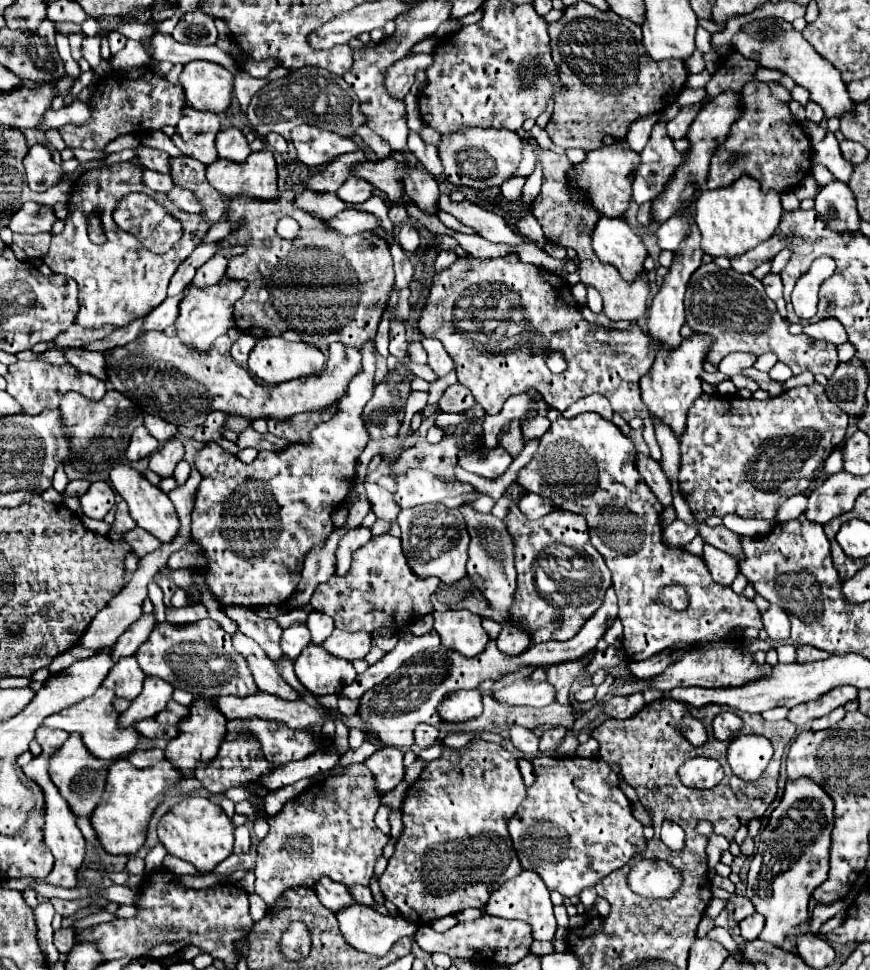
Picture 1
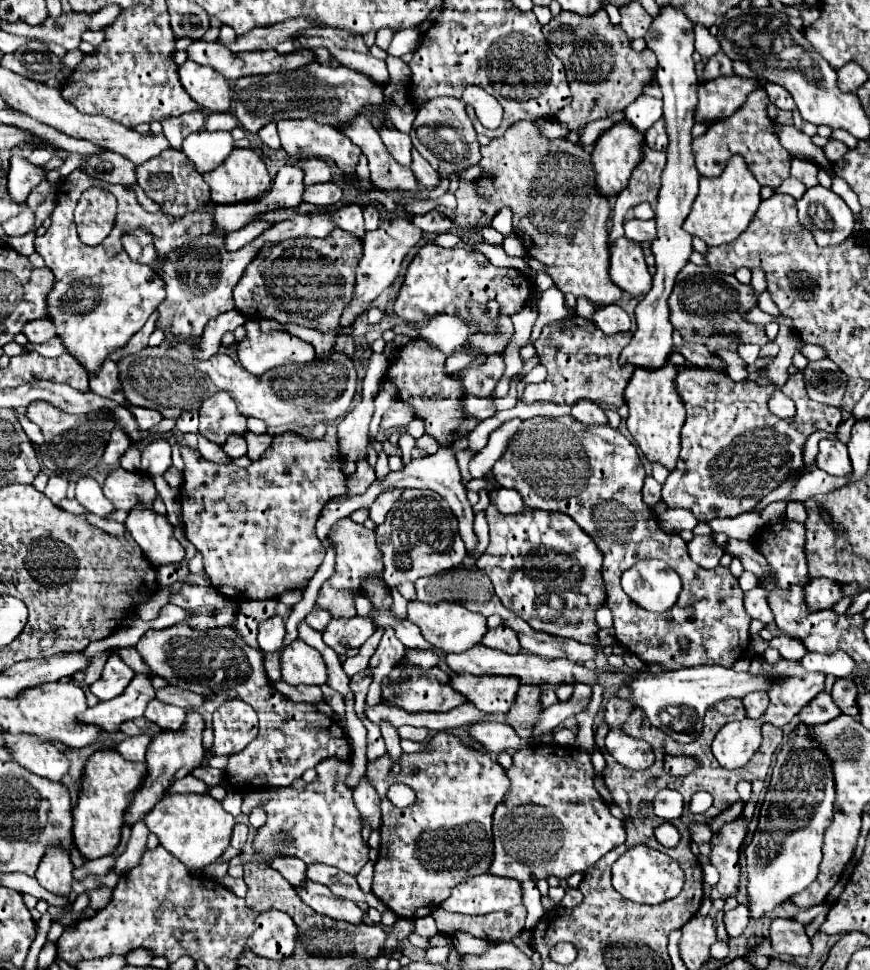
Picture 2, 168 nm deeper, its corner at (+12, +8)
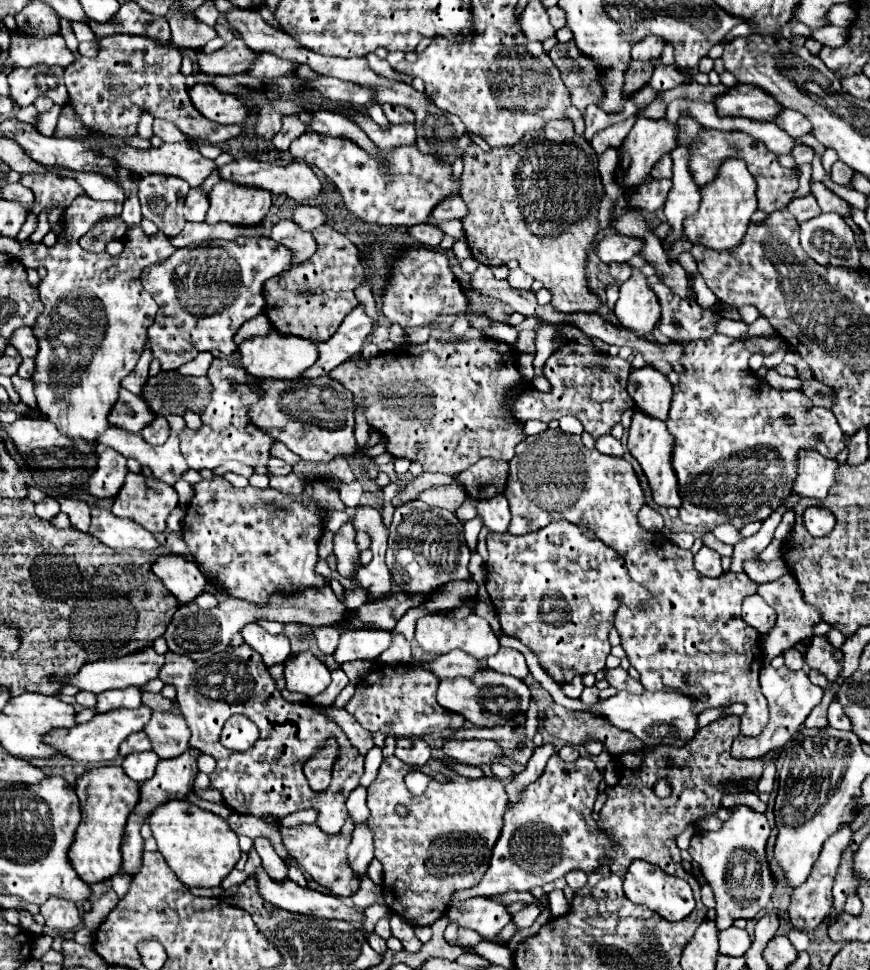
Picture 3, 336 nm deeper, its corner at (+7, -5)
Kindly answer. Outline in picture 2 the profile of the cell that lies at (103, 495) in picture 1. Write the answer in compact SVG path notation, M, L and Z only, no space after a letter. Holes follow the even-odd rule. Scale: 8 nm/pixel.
M83 477L77 481L77 501L91 513L99 517L107 517L115 511L113 503L105 499L99 483L93 477Z

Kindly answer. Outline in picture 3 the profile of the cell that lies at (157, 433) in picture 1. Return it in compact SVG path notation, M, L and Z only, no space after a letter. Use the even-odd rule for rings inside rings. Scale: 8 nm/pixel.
M158 416L156 420L152 420L152 424L148 424L148 428L140 430L140 436L142 436L148 444L152 444L152 446L164 444L166 438L168 438L168 434L170 434L168 422L166 422L166 418L160 418L160 416Z

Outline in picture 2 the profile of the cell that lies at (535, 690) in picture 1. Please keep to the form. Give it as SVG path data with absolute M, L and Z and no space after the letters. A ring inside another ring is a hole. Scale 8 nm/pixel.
M449 671L449 679L455 691L485 713L507 713L519 689L519 679L505 675L477 677L465 671Z

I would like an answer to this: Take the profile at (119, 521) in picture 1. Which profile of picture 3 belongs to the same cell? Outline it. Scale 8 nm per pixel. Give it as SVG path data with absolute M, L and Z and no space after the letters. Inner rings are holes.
M128 472L124 486L114 498L112 504L112 514L118 518L130 518L138 522L142 528L148 532L164 532L166 530L166 518L168 514L178 506L178 494L172 486L160 482L160 480L150 480L144 474L132 474Z

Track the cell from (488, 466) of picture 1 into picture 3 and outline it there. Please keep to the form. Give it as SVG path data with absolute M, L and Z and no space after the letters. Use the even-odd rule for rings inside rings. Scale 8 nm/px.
M558 520L558 522L552 522L552 524L548 524L548 526L544 526L544 528L542 528L542 530L540 530L540 532L530 532L530 534L528 534L528 536L508 536L508 532L504 532L504 534L500 534L500 532L490 532L490 534L488 534L488 538L486 538L486 542L488 542L488 552L490 552L490 556L488 556L488 562L486 562L486 590L488 590L488 594L490 594L490 600L492 600L492 604L494 604L494 610L496 610L496 614L498 614L498 620L500 620L500 624L502 624L502 630L504 630L504 632L506 632L506 634L508 634L508 636L514 636L514 638L518 638L518 640L520 640L520 642L522 642L522 644L526 644L526 646L528 646L528 648L530 648L530 650L532 650L532 652L534 652L534 654L536 654L536 656L538 656L538 660L540 660L540 666L542 666L542 668L546 668L546 672L548 672L548 676L552 676L552 678L554 678L554 680L556 680L556 682L570 682L570 680L572 680L572 678L574 678L574 676L576 676L576 674L588 674L588 672L592 672L592 674L596 674L596 672L598 672L598 670L602 670L602 668L604 668L604 664L606 664L606 656L608 656L608 654L610 654L610 642L608 642L608 632L610 632L610 628L612 628L612 624L614 624L614 612L616 612L616 608L618 608L618 598L620 598L620 599L621 599L621 600L622 600L622 603L624 603L624 604L625 604L625 605L626 605L626 606L628 606L628 604L626 604L626 602L624 602L624 596L626 596L626 594L628 594L628 592L630 592L630 584L632 584L632 582L634 582L634 581L633 581L633 580L631 580L631 579L630 579L630 576L628 576L628 570L626 570L626 566L624 566L624 560L622 560L622 558L620 558L620 556L618 556L618 552L616 552L616 550L612 550L612 548L608 548L608 546L606 546L606 544L604 544L604 542L602 542L602 540L600 540L600 538L596 538L596 534L594 534L594 532L592 532L592 530L588 530L588 528L580 528L580 526L576 526L576 524L568 524L568 522L566 522L566 520Z

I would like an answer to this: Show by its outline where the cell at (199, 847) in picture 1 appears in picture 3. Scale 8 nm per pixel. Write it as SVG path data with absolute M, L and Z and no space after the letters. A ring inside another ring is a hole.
M170 800L156 808L148 818L150 830L158 844L158 850L166 858L168 866L186 886L220 886L222 878L236 866L240 860L238 836L230 824L214 812L202 810L186 800Z

